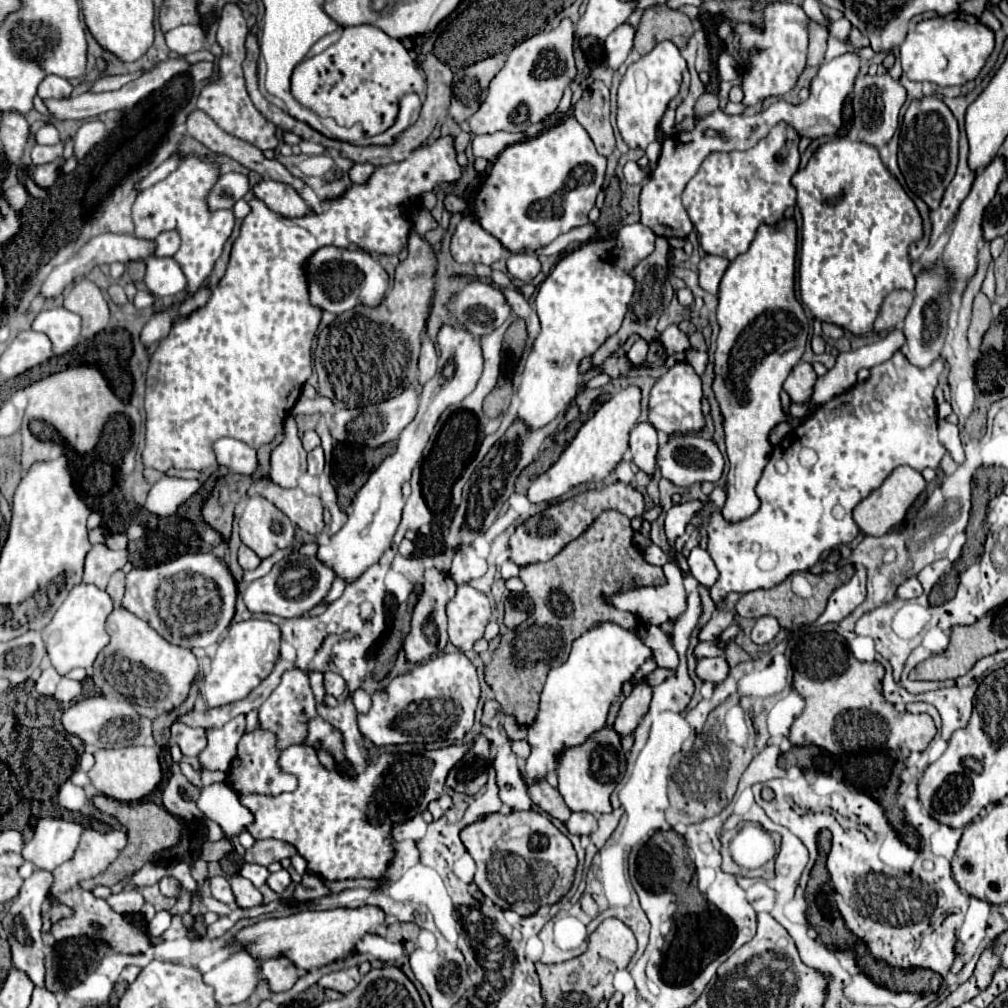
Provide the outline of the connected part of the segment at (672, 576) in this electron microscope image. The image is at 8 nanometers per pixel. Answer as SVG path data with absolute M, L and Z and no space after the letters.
M672 562L664 564L667 582L662 587L635 588L612 596L608 602L620 610L634 612L648 624L662 624L666 620L676 620L682 610L686 610L686 596L682 590L680 568Z

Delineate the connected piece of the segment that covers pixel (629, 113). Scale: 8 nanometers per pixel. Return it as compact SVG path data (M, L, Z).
M660 42L656 48L628 66L618 88L618 130L630 149L646 150L658 138L658 124L666 112L668 102L678 94L686 60L672 42Z

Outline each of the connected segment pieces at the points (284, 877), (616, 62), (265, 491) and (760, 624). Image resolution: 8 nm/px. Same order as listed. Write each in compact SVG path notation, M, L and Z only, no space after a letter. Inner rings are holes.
M282 868L280 872L274 872L274 874L270 874L270 878L268 878L268 886L276 892L276 894L282 894L288 886L290 886L290 874Z
M622 24L618 26L604 42L606 46L606 64L610 68L618 68L620 64L624 64L624 60L628 58L630 50L632 50L632 44L634 44L634 32L636 28L630 26L630 24Z
M258 480L254 490L270 500L278 510L282 510L298 528L314 536L314 540L300 546L300 552L312 556L318 552L316 536L324 530L322 518L322 500L318 496L306 494L302 488L280 488L270 480Z
M762 616L762 618L756 620L756 626L752 628L750 638L756 644L768 644L768 642L774 640L778 630L780 630L780 624L778 624L778 620L774 616Z

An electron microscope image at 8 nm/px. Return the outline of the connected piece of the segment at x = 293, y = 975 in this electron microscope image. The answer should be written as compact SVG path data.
M286 956L268 958L262 962L262 976L270 982L272 992L284 992L296 984L298 968Z

